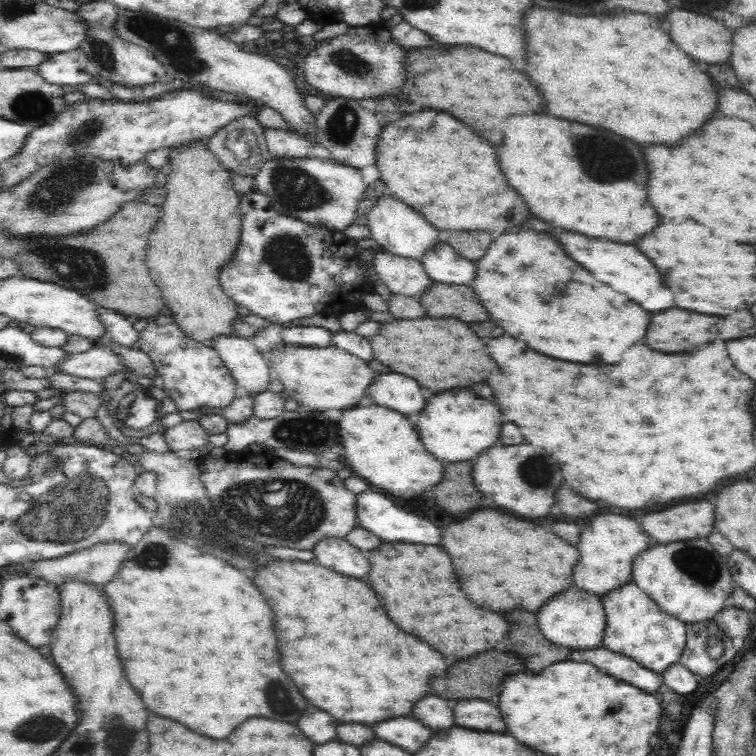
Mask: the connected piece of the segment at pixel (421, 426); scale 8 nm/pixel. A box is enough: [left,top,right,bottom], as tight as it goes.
[412,390,500,464]

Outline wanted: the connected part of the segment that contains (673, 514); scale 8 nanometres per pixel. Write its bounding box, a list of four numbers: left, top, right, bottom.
[639,502,714,543]

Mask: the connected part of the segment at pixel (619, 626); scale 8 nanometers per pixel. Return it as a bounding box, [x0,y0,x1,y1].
[600,582,686,675]

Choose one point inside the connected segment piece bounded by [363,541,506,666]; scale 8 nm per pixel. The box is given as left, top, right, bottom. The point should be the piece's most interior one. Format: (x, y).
(414, 583)

